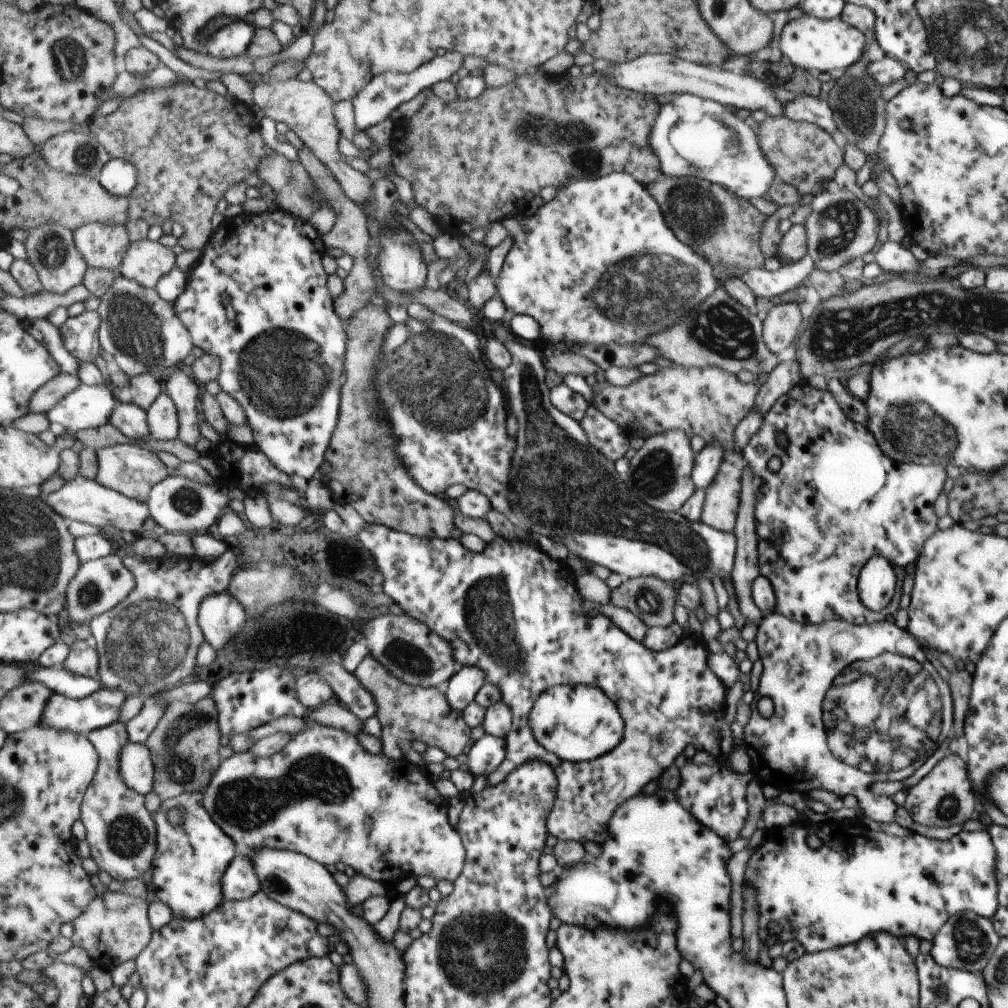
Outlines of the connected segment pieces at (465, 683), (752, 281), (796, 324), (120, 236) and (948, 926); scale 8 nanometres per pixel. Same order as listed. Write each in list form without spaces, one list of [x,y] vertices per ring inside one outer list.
[[[462,666],[443,686],[442,691],[457,712],[474,701],[477,690],[483,686],[485,678],[479,667]]]
[[[806,251],[803,258],[795,264],[781,265],[775,271],[767,271],[762,268],[748,269],[740,278],[755,297],[771,298],[771,296],[783,294],[787,290],[793,290],[796,286],[804,284],[812,268],[813,262]]]
[[[780,303],[773,306],[762,320],[762,338],[765,348],[770,352],[780,356],[780,351],[784,350],[799,335],[799,330],[803,325],[803,317],[799,312],[799,306],[795,303]]]
[[[91,223],[74,231],[76,246],[93,268],[120,270],[131,238],[125,225]]]
[[[964,911],[962,914],[953,915],[943,924],[935,938],[931,941],[931,958],[939,965],[947,968],[980,972],[987,966],[996,950],[1000,936],[996,932],[992,921],[977,913]]]

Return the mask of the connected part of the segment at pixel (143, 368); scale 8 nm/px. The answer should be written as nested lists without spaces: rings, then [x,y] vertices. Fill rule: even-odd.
[[[121,275],[115,279],[111,290],[101,297],[97,310],[101,314],[100,344],[102,350],[111,354],[120,370],[129,377],[157,372],[161,369],[171,369],[171,366],[177,366],[179,362],[183,362],[196,346],[188,326],[183,324],[181,317],[177,314],[176,305],[163,300],[156,288],[145,287],[127,276]]]

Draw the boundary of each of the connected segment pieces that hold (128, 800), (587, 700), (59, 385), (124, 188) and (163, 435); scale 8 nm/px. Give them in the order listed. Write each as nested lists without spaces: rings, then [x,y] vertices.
[[[119,720],[90,732],[88,737],[100,755],[96,778],[85,795],[80,818],[87,826],[86,842],[90,847],[91,857],[98,868],[106,871],[113,879],[141,879],[143,874],[155,867],[158,830],[156,817],[147,808],[146,796],[129,788],[121,778],[120,756],[121,750],[130,741],[128,728]]]
[[[564,684],[545,691],[528,716],[536,740],[559,760],[583,762],[609,752],[620,741],[623,722],[610,698],[599,688],[582,684]]]
[[[61,373],[57,378],[53,378],[44,387],[41,387],[32,400],[33,413],[48,413],[53,410],[65,396],[75,392],[79,386],[83,385],[78,374],[71,375]]]
[[[111,159],[98,177],[115,196],[129,197],[138,183],[137,166],[125,159]]]
[[[163,391],[163,394],[153,402],[153,406],[146,412],[153,440],[172,441],[179,436],[179,432],[181,432],[179,412],[169,394]]]

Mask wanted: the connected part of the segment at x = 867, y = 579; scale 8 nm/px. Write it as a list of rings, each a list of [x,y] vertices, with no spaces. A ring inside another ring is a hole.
[[[883,556],[869,558],[857,576],[859,602],[871,612],[883,610],[893,598],[895,582],[895,572]]]

